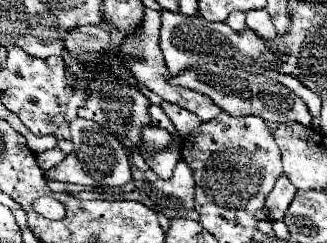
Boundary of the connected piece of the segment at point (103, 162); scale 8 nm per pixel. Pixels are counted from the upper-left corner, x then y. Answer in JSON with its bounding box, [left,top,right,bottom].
[46,119,132,191]

